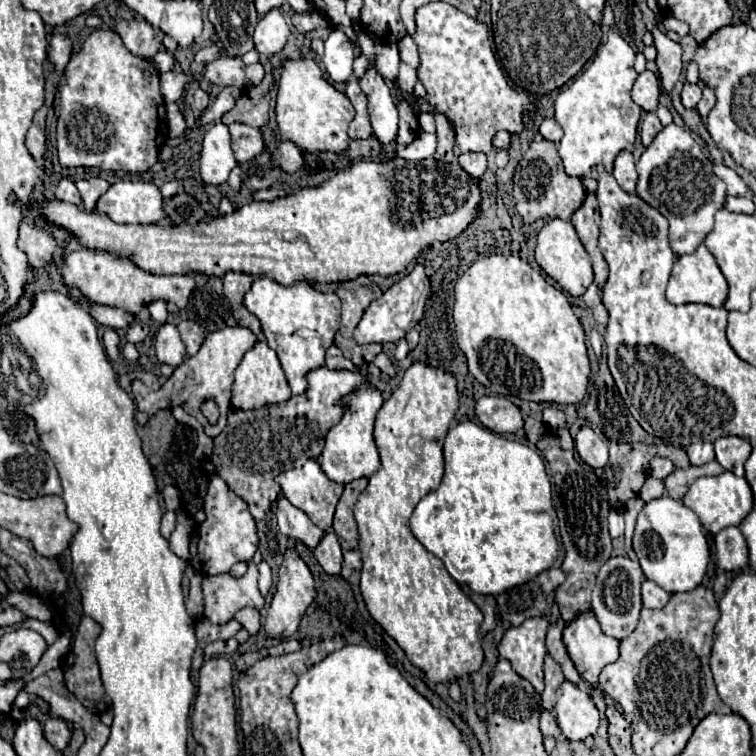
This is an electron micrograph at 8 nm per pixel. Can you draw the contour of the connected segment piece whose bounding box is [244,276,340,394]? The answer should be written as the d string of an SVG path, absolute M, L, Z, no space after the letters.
M256 276L244 304L260 320L268 346L280 358L292 394L304 394L308 388L306 374L324 366L324 354L334 344L334 334L340 328L340 298L334 292L318 292L304 280L282 286L268 276Z

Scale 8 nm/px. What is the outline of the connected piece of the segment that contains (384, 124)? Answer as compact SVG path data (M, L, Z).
M368 68L360 80L360 86L368 96L368 114L374 136L380 144L394 142L398 134L398 112L382 76L374 68Z

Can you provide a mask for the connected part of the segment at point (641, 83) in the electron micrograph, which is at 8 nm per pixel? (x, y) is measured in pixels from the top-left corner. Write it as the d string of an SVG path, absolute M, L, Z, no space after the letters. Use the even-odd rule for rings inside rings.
M644 70L642 74L638 74L634 88L632 88L632 100L646 112L654 112L658 106L658 96L660 96L660 88L658 88L658 80L650 70Z

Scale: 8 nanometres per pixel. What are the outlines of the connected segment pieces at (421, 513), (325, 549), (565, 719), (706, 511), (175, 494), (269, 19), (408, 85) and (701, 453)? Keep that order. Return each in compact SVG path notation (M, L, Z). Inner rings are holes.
M460 422L446 434L444 460L444 478L436 492L418 502L410 518L410 530L430 554L442 560L446 572L458 584L470 586L476 594L498 596L512 586L534 580L542 570L550 568L558 556L558 542L554 536L556 512L550 496L552 486L539 452L474 422Z
M326 532L320 540L320 544L312 550L314 558L318 564L328 572L328 574L340 574L342 566L342 552L340 552L340 542L334 532Z
M566 680L558 688L556 696L556 722L568 740L586 740L588 736L596 734L600 716L588 692Z
M722 472L720 476L712 476L712 478L698 478L690 486L682 502L684 506L696 512L696 516L700 518L702 526L708 532L716 534L726 526L738 526L746 518L746 514L752 510L752 490L746 478L738 478L732 472Z
M166 486L164 488L164 504L168 510L178 510L180 506L180 490L176 486Z
M274 8L264 18L260 18L260 22L256 24L256 30L254 30L256 50L260 54L268 54L268 56L278 54L284 48L288 34L290 34L290 28L288 28L282 12L278 8Z
M401 62L400 74L398 74L398 78L396 78L396 84L400 86L400 90L406 92L406 94L410 94L410 96L414 96L414 86L416 86L416 82L418 82L416 70L414 70L412 66Z
M694 442L686 448L686 452L688 452L688 458L690 458L690 464L694 464L694 466L700 466L700 464L714 460L712 442Z

